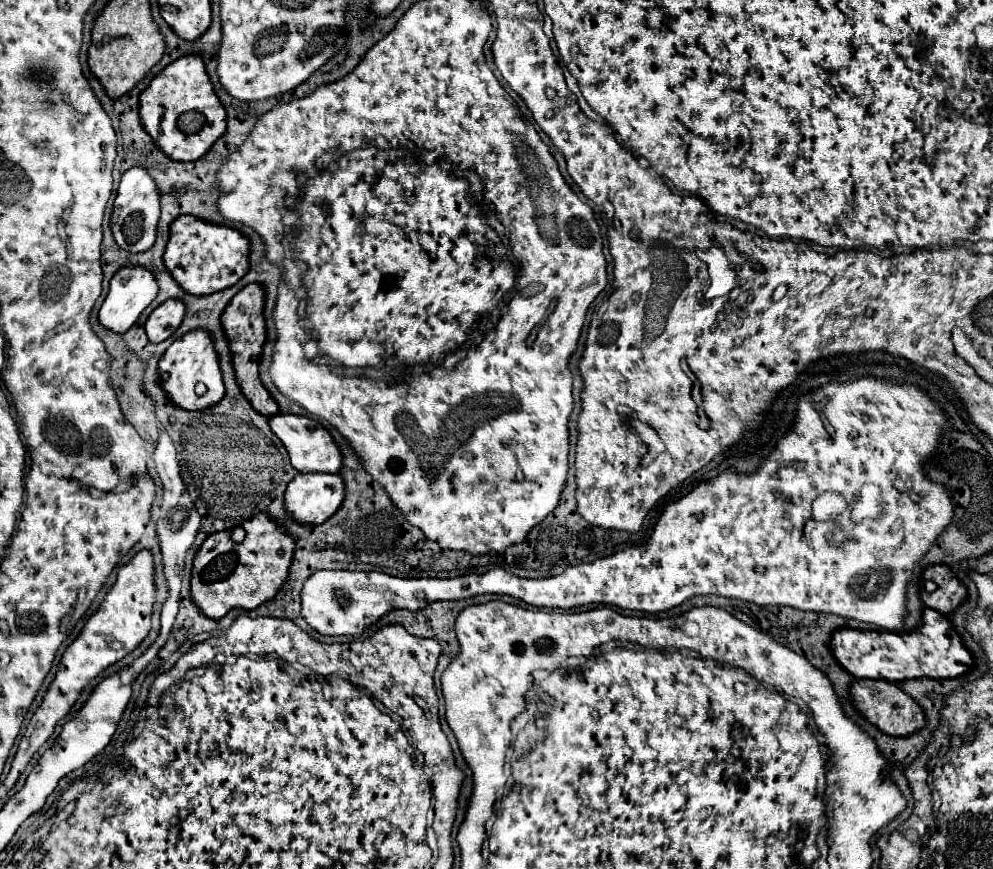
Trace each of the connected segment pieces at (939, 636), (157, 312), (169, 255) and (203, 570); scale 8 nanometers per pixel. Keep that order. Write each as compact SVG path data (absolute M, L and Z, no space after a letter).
M929 607L923 609L921 625L911 633L889 633L889 631L859 631L859 629L837 629L831 635L831 653L857 679L885 679L901 683L907 679L953 679L967 673L973 667L969 651L963 647L959 635L953 631L949 619Z
M167 299L161 303L145 321L145 333L151 343L161 343L171 337L171 333L181 325L185 307L177 299Z
M179 217L171 225L163 263L183 291L201 297L235 285L249 271L247 253L249 243L239 231L207 221L197 221L197 217Z
M265 513L245 521L241 527L245 529L243 543L233 543L231 531L219 531L203 541L193 559L191 601L201 609L203 615L215 621L225 617L231 609L251 611L273 599L285 583L289 565L293 561L293 539L279 529L275 521L269 521Z

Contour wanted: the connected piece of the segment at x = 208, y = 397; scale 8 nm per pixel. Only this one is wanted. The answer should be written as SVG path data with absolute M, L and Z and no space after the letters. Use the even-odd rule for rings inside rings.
M199 329L193 333L185 333L177 341L173 341L169 345L169 349L163 353L163 357L159 359L157 383L165 391L167 399L173 405L177 405L179 409L203 411L207 407L217 405L217 401L221 401L221 397L225 395L225 385L221 381L221 369L219 369L217 353L213 349L213 341L209 341L207 333L201 333L201 329ZM197 383L203 383L207 387L207 393L201 397L195 393Z

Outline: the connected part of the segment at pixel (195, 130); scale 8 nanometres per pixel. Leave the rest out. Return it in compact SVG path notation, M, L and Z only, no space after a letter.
M185 55L185 57L177 59L177 61L173 61L171 65L167 65L151 81L151 85L139 95L139 117L141 117L143 129L153 137L155 147L161 149L169 159L181 161L181 163L199 159L201 155L195 155L195 149L193 147L195 145L201 145L201 147L207 147L209 149L215 143L217 129L223 123L223 105L217 99L217 95L213 93L213 87L211 87L211 81L207 79L207 73L205 73L205 67L203 67L201 57Z

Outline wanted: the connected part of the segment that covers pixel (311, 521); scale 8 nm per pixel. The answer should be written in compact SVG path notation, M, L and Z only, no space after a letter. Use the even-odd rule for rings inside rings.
M297 473L295 479L285 489L283 507L293 517L293 521L297 521L299 525L321 525L337 511L337 505L341 505L343 495L345 495L345 489L341 485L341 477L337 477L337 475Z

